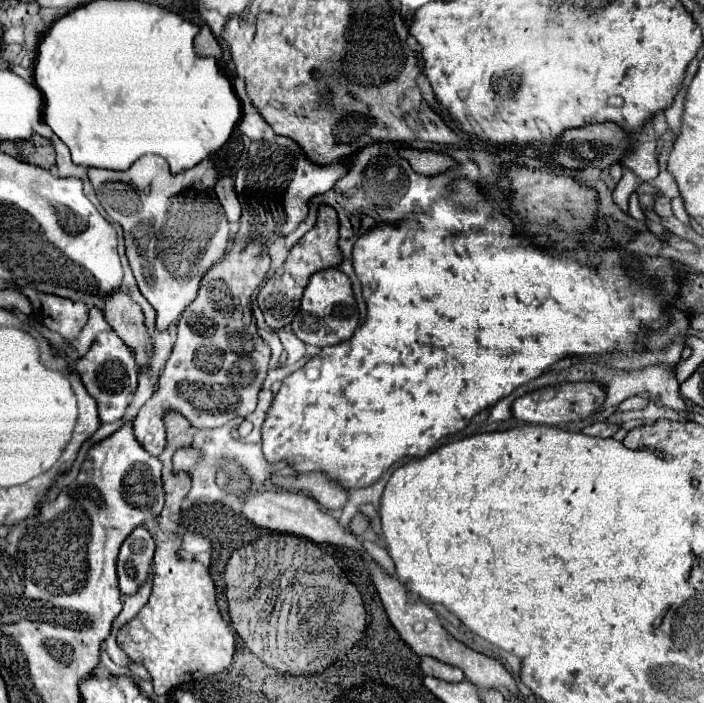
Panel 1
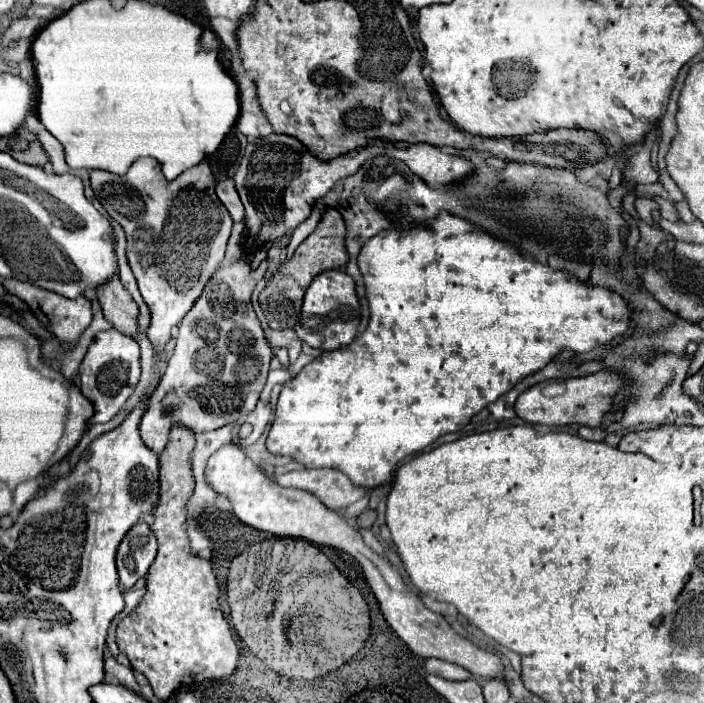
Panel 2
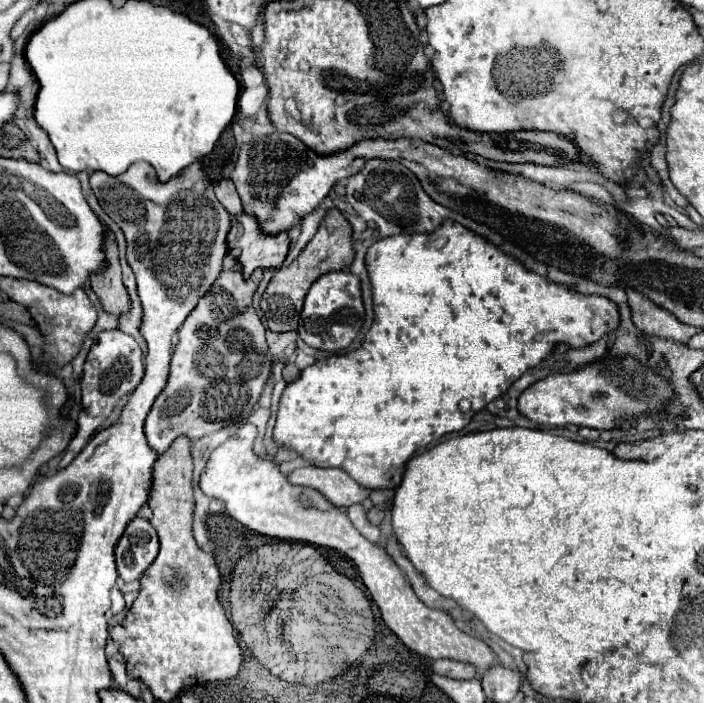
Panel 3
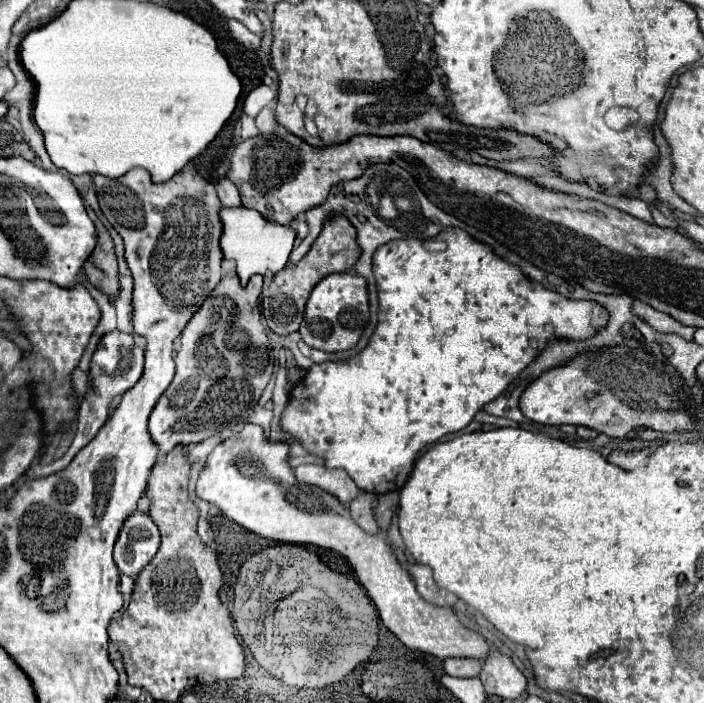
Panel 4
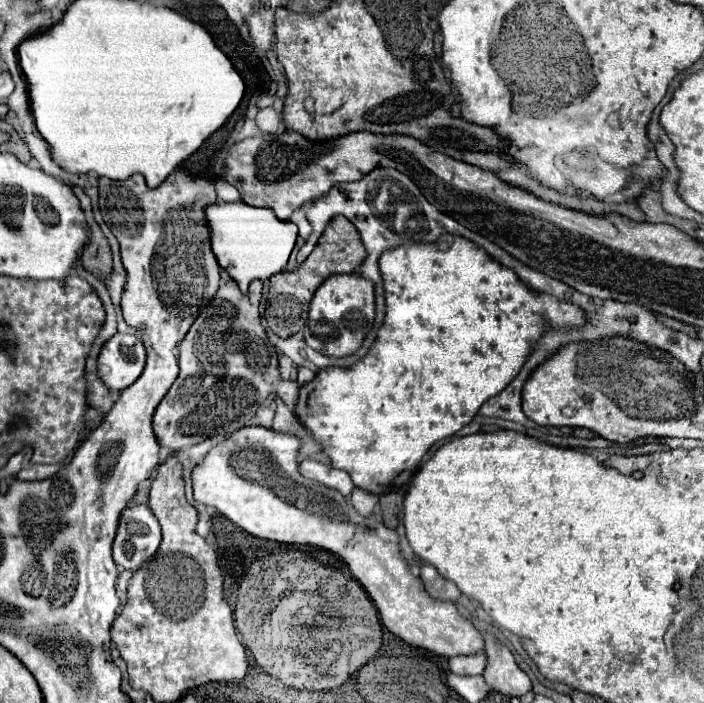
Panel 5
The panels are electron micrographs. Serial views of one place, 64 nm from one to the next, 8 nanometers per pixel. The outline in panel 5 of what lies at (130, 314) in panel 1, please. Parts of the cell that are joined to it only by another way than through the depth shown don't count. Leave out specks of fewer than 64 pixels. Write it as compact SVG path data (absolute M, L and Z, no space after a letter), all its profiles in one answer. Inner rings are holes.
M74 188L78 200L80 200L80 206L82 210L86 212L86 220L92 228L90 232L90 242L88 246L84 248L80 260L82 260L82 266L86 268L86 272L94 274L100 282L106 282L106 278L112 274L112 252L110 252L110 244L106 240L106 236L102 234L100 226L96 224L94 216L92 216L92 208L90 208L90 198L80 190L80 188Z

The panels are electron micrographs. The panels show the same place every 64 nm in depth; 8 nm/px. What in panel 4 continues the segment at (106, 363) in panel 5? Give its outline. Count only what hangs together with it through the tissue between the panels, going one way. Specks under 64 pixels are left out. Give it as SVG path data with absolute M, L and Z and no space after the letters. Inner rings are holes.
M108 332L102 336L96 352L92 354L92 360L90 360L90 382L88 382L88 392L80 404L80 410L78 410L78 430L76 430L76 436L68 448L68 452L48 464L48 466L42 466L42 464L34 464L30 470L28 470L28 478L40 478L40 476L50 476L62 468L66 468L72 458L96 436L96 432L100 430L100 426L108 420L108 410L110 410L110 402L116 398L116 396L122 396L126 390L130 390L142 376L142 368L144 368L144 350L134 342L134 338L130 334L124 334L124 332Z

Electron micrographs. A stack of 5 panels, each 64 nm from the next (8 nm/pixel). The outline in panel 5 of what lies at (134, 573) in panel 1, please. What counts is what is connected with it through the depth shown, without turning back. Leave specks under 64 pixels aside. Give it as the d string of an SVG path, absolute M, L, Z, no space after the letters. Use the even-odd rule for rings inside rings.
M142 504L128 506L120 516L120 526L112 546L114 562L122 570L136 572L160 546L160 524L152 510Z

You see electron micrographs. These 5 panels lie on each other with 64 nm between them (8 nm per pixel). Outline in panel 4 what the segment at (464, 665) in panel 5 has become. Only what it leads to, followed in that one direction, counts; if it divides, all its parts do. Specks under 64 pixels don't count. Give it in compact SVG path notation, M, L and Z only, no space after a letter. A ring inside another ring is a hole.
M448 658L444 660L444 674L456 676L456 678L474 678L482 670L480 660L470 660L470 658Z

